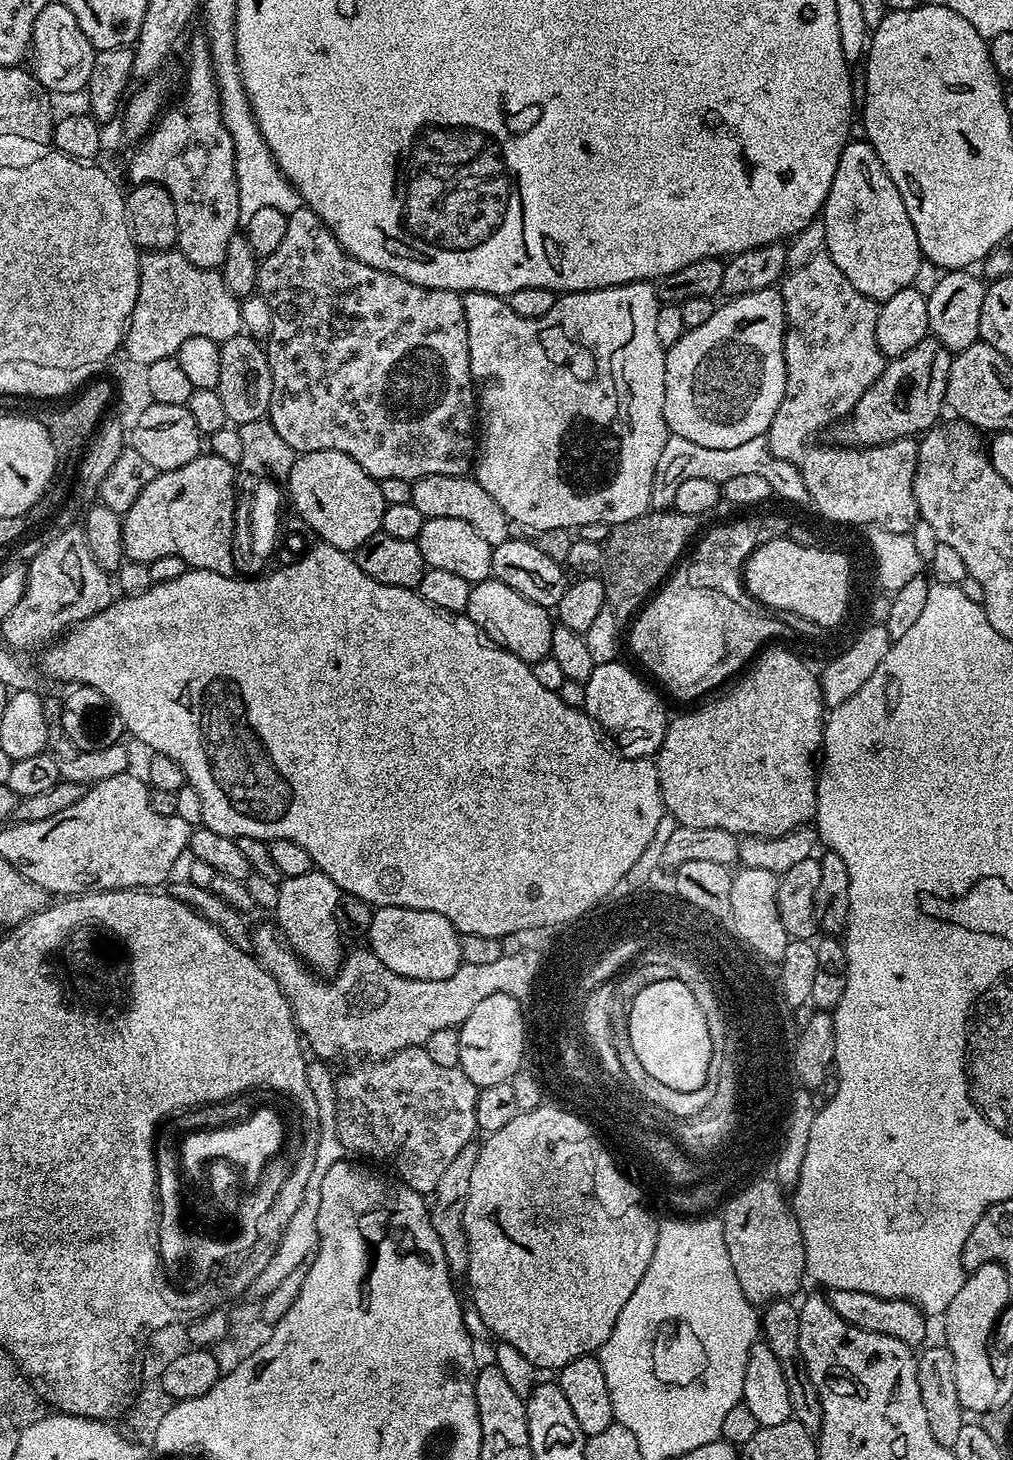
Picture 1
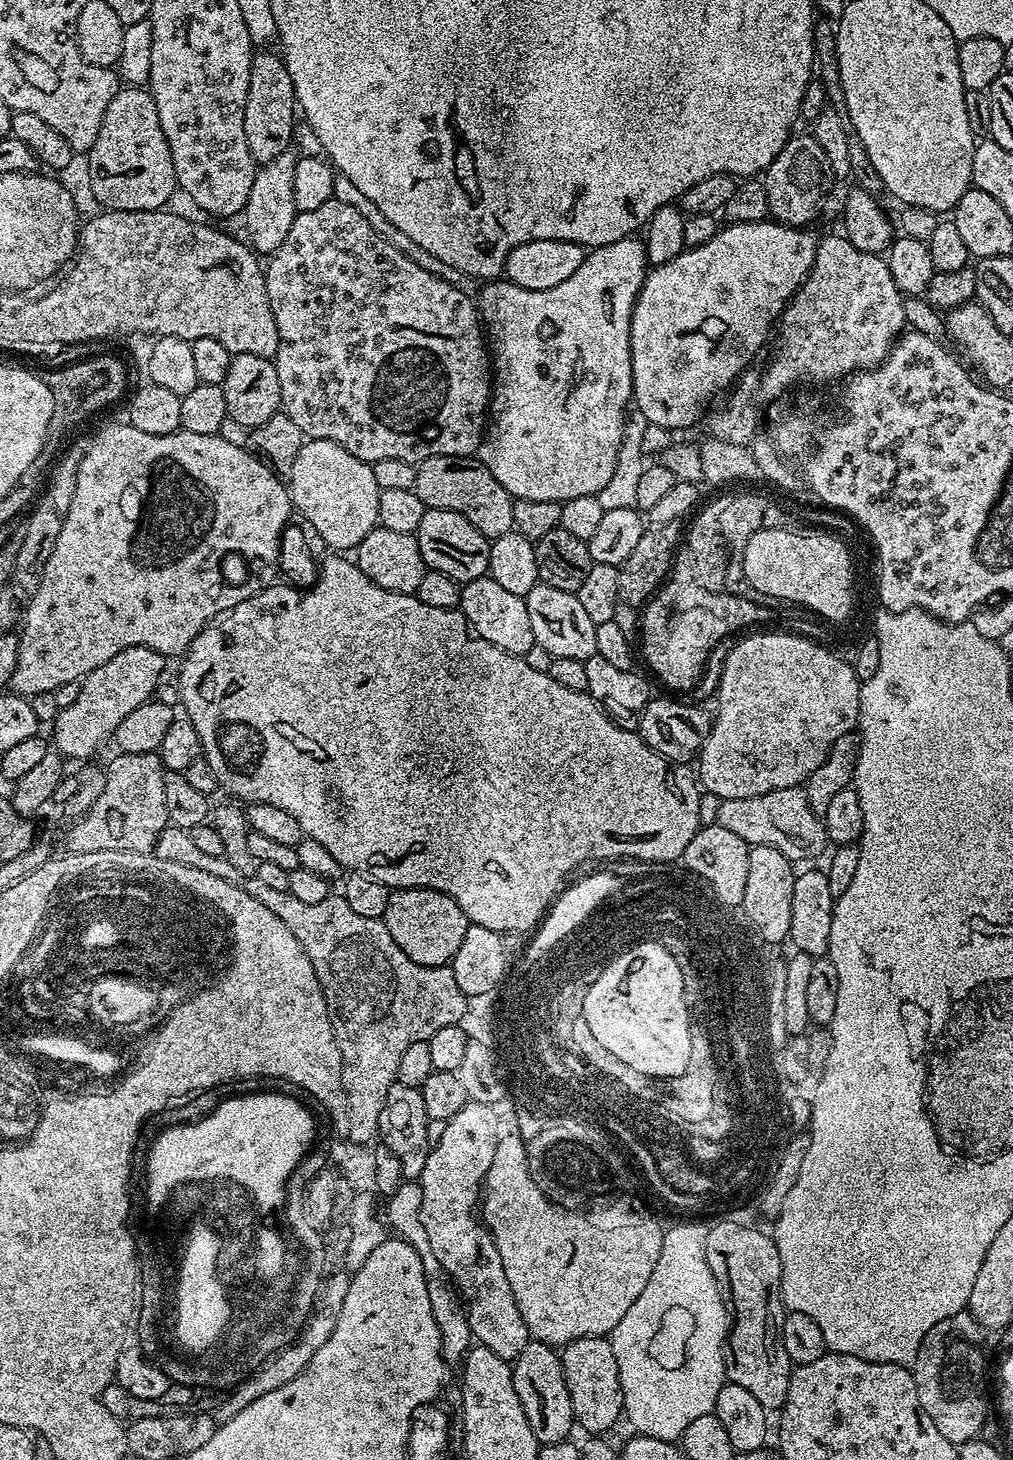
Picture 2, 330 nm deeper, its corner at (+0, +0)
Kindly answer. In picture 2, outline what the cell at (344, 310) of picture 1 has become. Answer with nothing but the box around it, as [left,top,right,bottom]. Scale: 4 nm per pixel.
[264,198,492,465]

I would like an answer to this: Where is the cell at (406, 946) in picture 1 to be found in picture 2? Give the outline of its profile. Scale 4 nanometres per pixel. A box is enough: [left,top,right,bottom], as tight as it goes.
[382,888,468,966]

